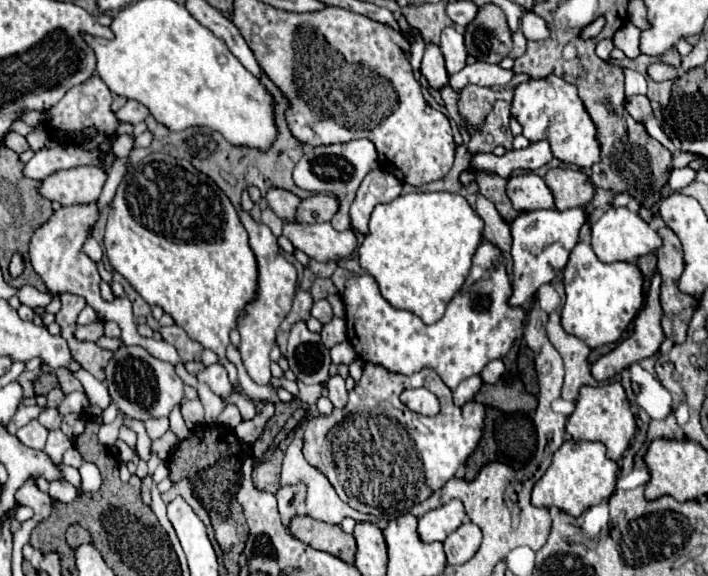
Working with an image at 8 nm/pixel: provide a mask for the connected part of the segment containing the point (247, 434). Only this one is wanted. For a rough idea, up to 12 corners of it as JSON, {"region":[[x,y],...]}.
{"region":[[264,402],[254,418],[236,426],[244,444],[254,444],[266,422],[274,416],[274,404]]}

